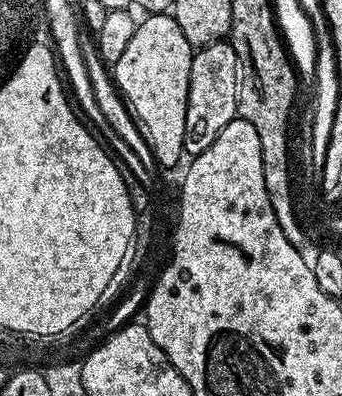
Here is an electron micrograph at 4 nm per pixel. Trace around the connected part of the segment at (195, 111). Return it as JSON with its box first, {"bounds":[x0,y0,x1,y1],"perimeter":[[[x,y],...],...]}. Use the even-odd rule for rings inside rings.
{"bounds":[183,40,240,157],"perimeter":[[[229,40],[214,41],[194,53],[188,79],[188,103],[184,111],[183,154],[195,157],[200,155],[200,151],[208,151],[216,135],[220,135],[220,131],[224,131],[224,127],[238,116],[239,84],[240,62]]]}

